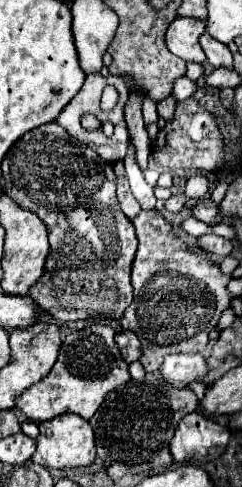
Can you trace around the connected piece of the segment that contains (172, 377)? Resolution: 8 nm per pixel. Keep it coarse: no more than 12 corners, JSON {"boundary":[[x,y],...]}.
{"boundary":[[171,354],[163,378],[177,388],[207,374],[203,354]]}

